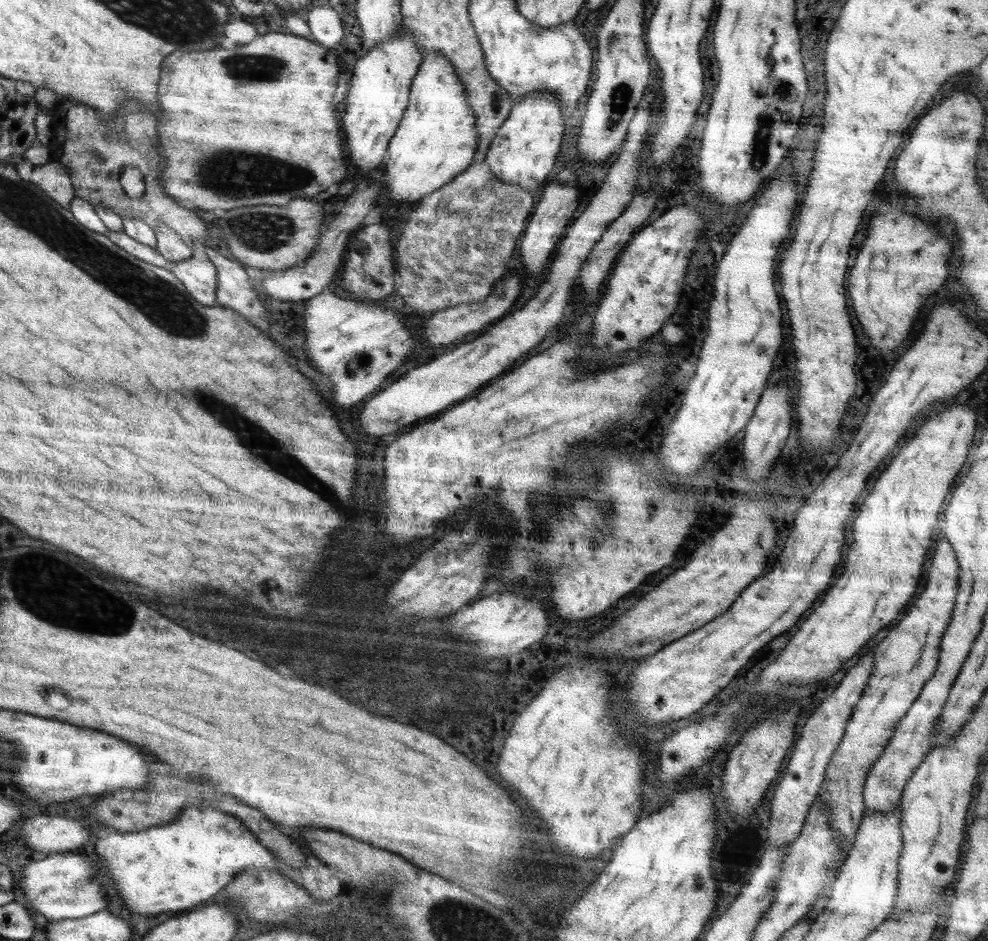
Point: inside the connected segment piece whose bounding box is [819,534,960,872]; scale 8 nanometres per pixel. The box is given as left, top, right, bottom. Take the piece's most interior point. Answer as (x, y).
(908, 656)

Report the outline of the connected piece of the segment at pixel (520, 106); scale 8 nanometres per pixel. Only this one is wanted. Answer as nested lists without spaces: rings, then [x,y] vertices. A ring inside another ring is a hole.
[[[532,92],[524,96],[518,104],[513,105],[488,148],[485,162],[490,172],[508,186],[520,186],[530,193],[540,188],[544,181],[550,179],[548,174],[554,167],[566,131],[565,121],[562,108],[552,94]]]

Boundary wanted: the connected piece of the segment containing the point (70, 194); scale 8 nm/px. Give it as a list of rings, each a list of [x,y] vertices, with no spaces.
[[[51,161],[39,167],[35,166],[30,180],[64,207],[68,208],[72,200],[76,198],[70,169],[59,162]]]

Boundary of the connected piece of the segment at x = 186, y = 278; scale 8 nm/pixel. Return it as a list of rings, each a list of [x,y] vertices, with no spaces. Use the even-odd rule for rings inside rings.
[[[195,255],[182,261],[169,261],[169,270],[182,282],[186,290],[200,304],[215,304],[218,282],[217,270],[208,258]]]

